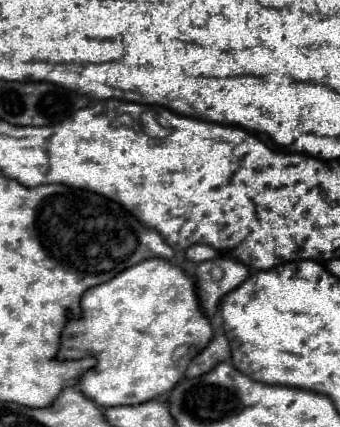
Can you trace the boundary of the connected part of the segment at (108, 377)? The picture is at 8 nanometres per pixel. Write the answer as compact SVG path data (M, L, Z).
M148 258L120 272L112 280L86 290L80 300L80 310L80 318L74 318L68 312L68 320L60 336L60 350L56 358L80 360L88 358L88 354L96 358L96 366L86 370L78 378L76 388L100 408L142 404L154 400L156 396L168 394L170 388L174 388L174 384L178 384L178 380L184 378L190 358L204 350L206 344L212 340L212 326L200 310L194 280L188 278L180 266L170 264L162 258Z

